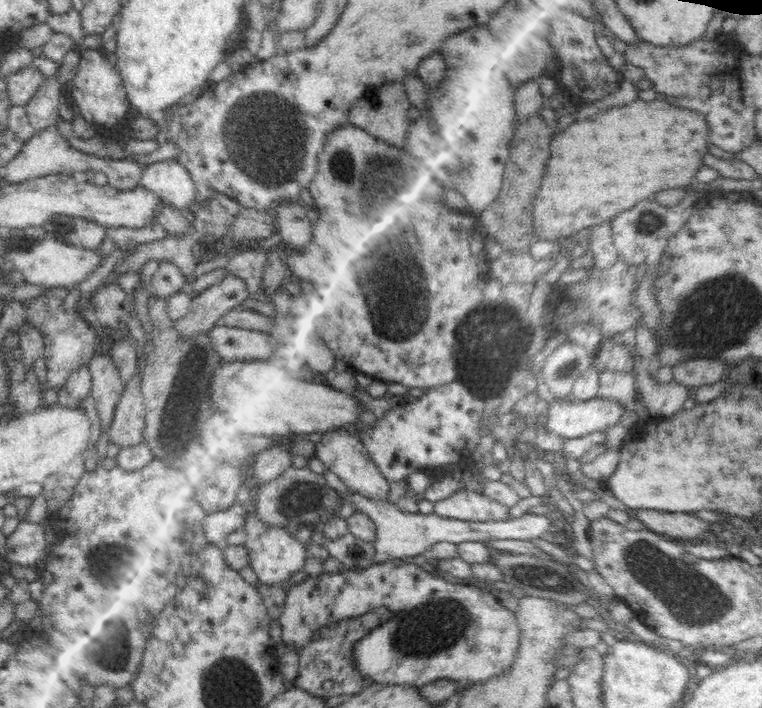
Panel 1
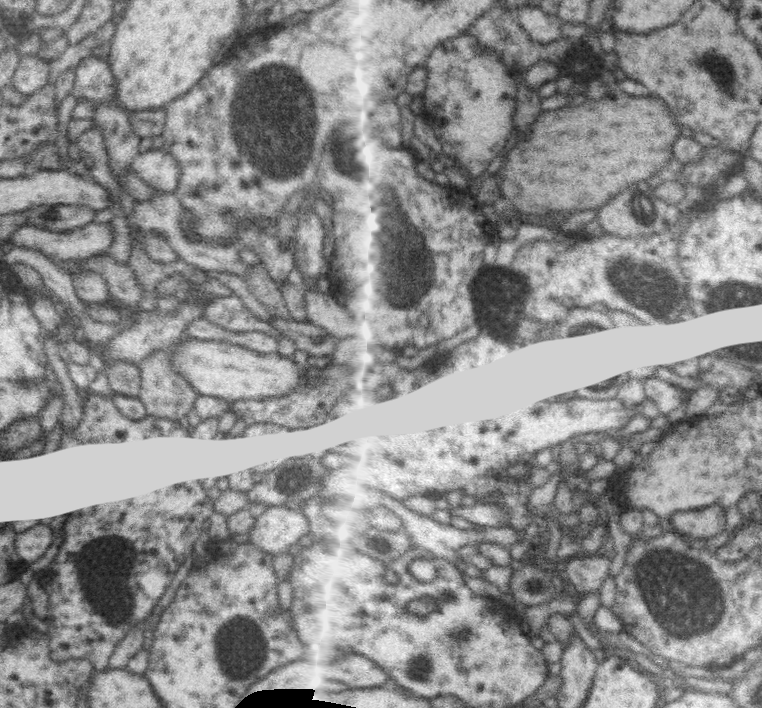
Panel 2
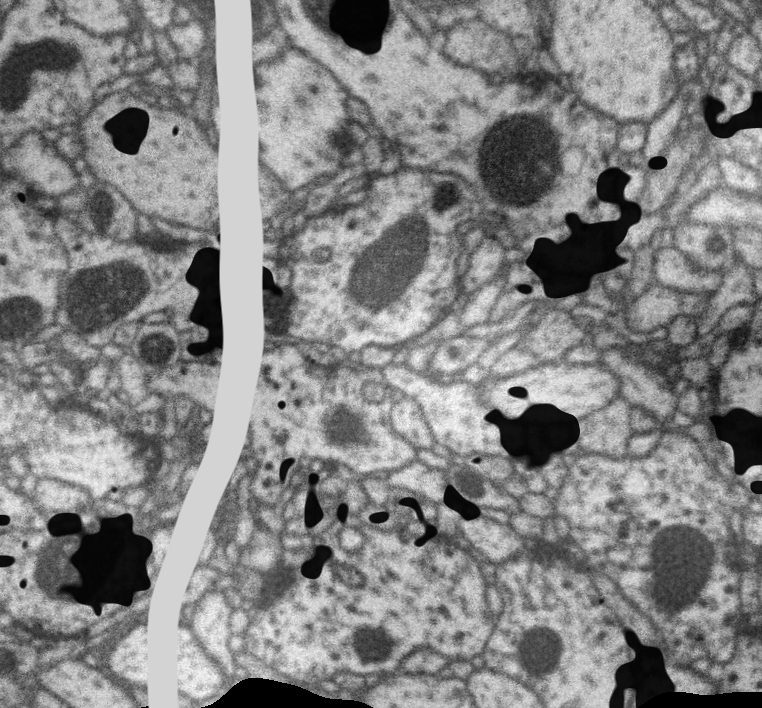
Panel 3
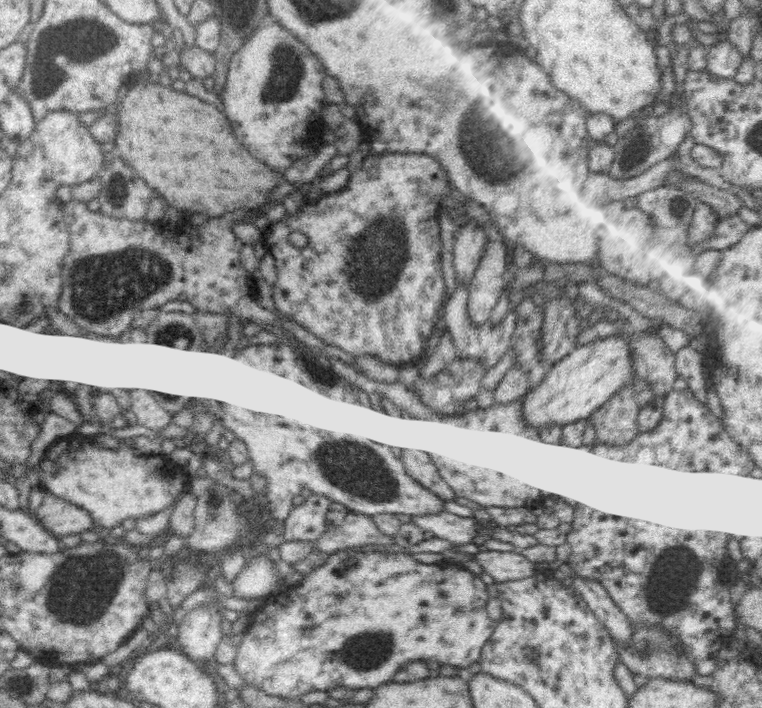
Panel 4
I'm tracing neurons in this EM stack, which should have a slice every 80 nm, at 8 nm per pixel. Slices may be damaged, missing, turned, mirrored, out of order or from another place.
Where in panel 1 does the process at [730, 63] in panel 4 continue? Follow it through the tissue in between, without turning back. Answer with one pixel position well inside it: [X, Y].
[21, 87]

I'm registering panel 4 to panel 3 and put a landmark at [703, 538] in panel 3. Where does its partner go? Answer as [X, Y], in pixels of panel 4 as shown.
[694, 555]

